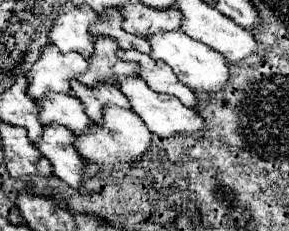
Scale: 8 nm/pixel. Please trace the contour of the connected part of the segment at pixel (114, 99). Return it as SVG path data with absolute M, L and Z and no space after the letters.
M71 81L71 87L79 101L85 105L85 113L97 123L103 125L103 111L109 105L117 105L123 109L131 109L125 95L111 83L99 83L97 87L87 87L79 81Z

